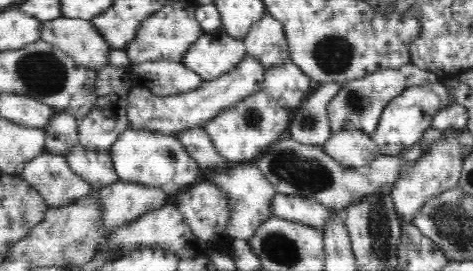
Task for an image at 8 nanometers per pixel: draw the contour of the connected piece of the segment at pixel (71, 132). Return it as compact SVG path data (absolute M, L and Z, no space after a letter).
M56 113L44 128L47 151L55 155L65 155L78 146L79 118L70 113Z

